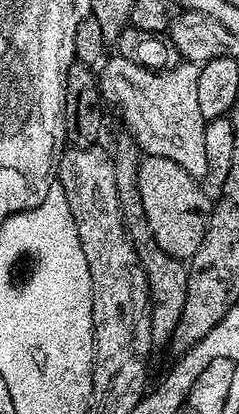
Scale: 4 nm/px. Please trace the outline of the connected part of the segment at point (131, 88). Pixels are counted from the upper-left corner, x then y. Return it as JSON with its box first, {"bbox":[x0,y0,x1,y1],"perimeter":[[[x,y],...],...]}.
{"bbox":[98,55,208,179],"perimeter":[[[117,55],[109,56],[98,73],[100,95],[109,106],[117,105],[120,108],[120,117],[128,128],[125,129],[127,136],[136,140],[141,154],[170,159],[178,163],[186,175],[204,179],[208,172],[206,122],[202,110],[198,108],[200,65],[179,64],[154,70],[135,65],[129,59]]]}

